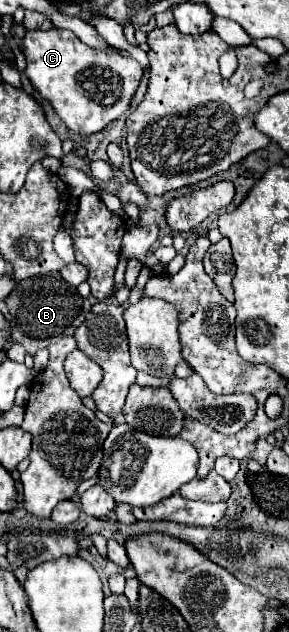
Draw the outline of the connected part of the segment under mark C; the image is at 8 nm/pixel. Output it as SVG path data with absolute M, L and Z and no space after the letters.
M51 28L45 32L25 32L21 52L27 60L23 74L53 106L63 124L79 136L91 136L123 116L129 110L131 98L135 96L143 78L143 70L137 60L93 50L71 30Z

